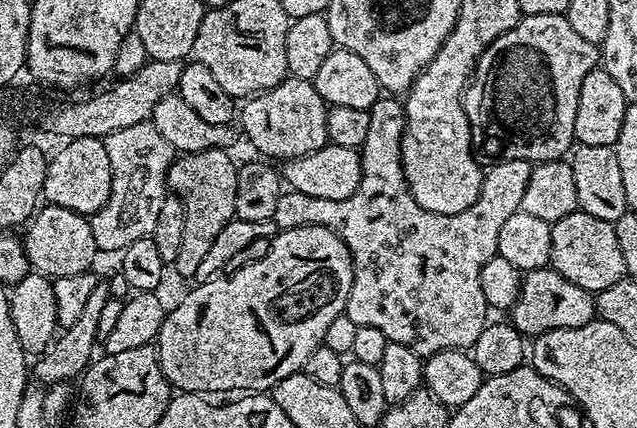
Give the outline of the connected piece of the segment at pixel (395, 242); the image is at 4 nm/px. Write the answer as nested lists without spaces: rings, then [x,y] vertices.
[[[381,98],[375,100],[370,109],[370,134],[366,134],[366,142],[363,148],[359,149],[360,165],[364,171],[364,176],[360,180],[358,190],[350,198],[345,200],[326,200],[324,198],[310,198],[308,194],[294,192],[291,190],[281,191],[278,198],[278,206],[274,206],[272,221],[276,223],[277,229],[301,228],[302,226],[322,226],[332,231],[335,236],[345,244],[352,259],[352,285],[350,286],[350,298],[344,307],[350,322],[354,322],[357,328],[374,326],[374,330],[382,330],[384,337],[393,344],[408,346],[422,358],[427,358],[439,352],[454,352],[457,350],[468,350],[474,342],[478,342],[478,334],[482,334],[485,324],[490,320],[490,309],[486,302],[486,294],[482,294],[482,268],[490,258],[496,256],[498,250],[498,234],[502,231],[502,226],[509,220],[510,214],[520,211],[522,206],[522,194],[526,194],[526,186],[530,182],[534,164],[530,160],[501,160],[497,159],[492,169],[484,172],[484,181],[480,187],[480,197],[466,210],[458,214],[434,214],[430,210],[422,210],[418,202],[414,202],[414,194],[408,188],[408,183],[404,177],[404,163],[400,157],[400,143],[404,141],[404,105],[396,98]]]

